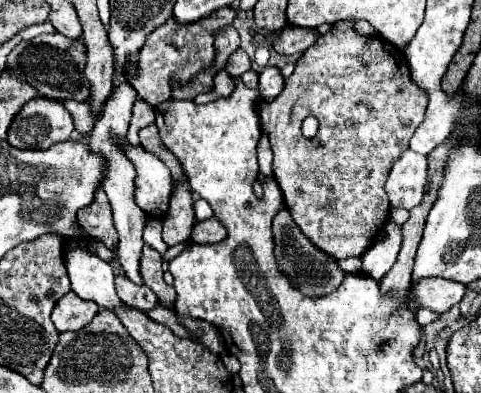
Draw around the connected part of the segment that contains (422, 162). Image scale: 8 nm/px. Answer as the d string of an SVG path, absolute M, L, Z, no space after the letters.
M404 151L402 157L394 163L388 181L386 193L394 209L412 209L422 201L426 185L426 157L414 151Z

